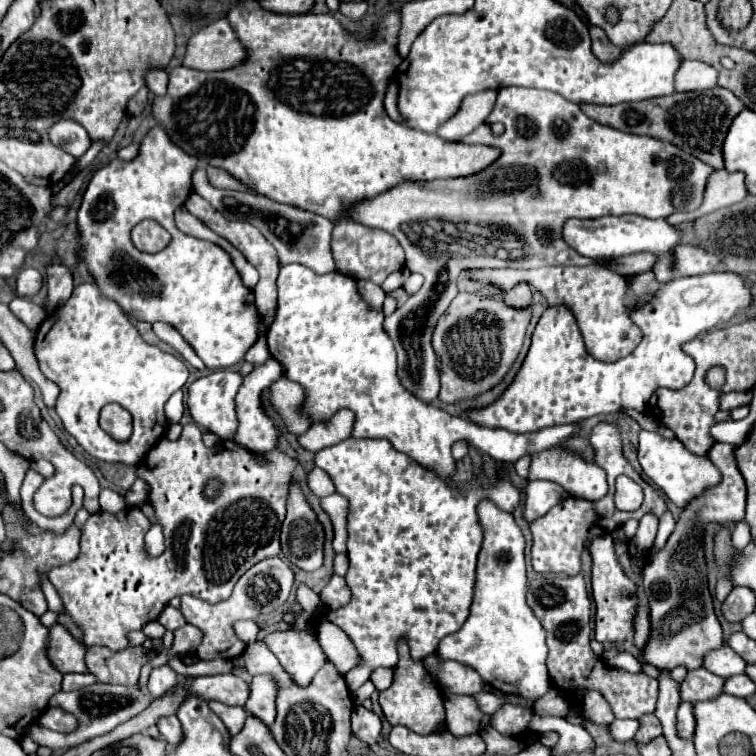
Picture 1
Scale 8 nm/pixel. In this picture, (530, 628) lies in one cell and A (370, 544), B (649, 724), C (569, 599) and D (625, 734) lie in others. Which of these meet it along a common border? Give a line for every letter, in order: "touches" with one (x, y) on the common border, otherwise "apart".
A: touches (476, 563)
B: apart
C: touches (542, 626)
D: apart

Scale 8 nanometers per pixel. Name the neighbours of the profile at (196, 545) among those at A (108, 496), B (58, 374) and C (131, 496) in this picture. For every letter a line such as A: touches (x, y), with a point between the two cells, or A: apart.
A: touches (112, 512)
B: touches (149, 450)
C: touches (147, 485)

